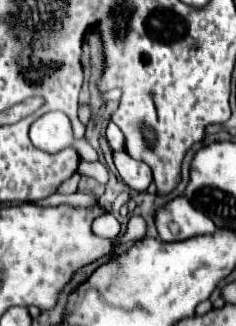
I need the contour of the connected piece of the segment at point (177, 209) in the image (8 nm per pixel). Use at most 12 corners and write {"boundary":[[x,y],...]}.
{"boundary":[[187,197],[155,217],[161,241],[185,241],[217,231]]}

